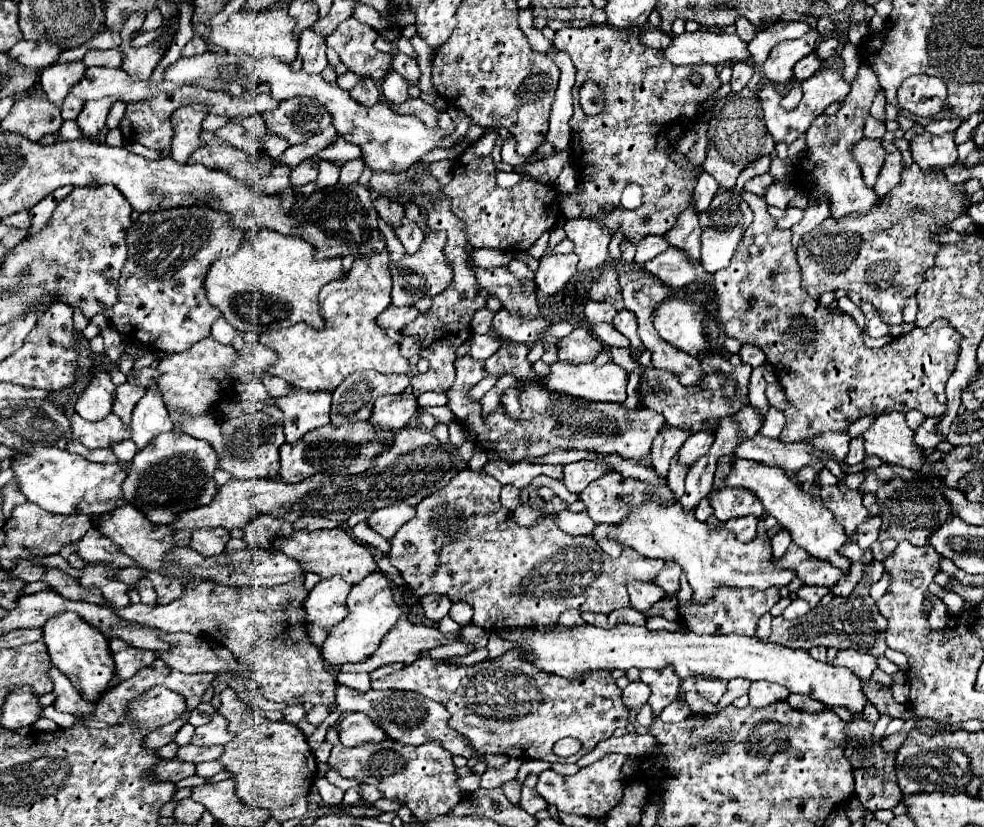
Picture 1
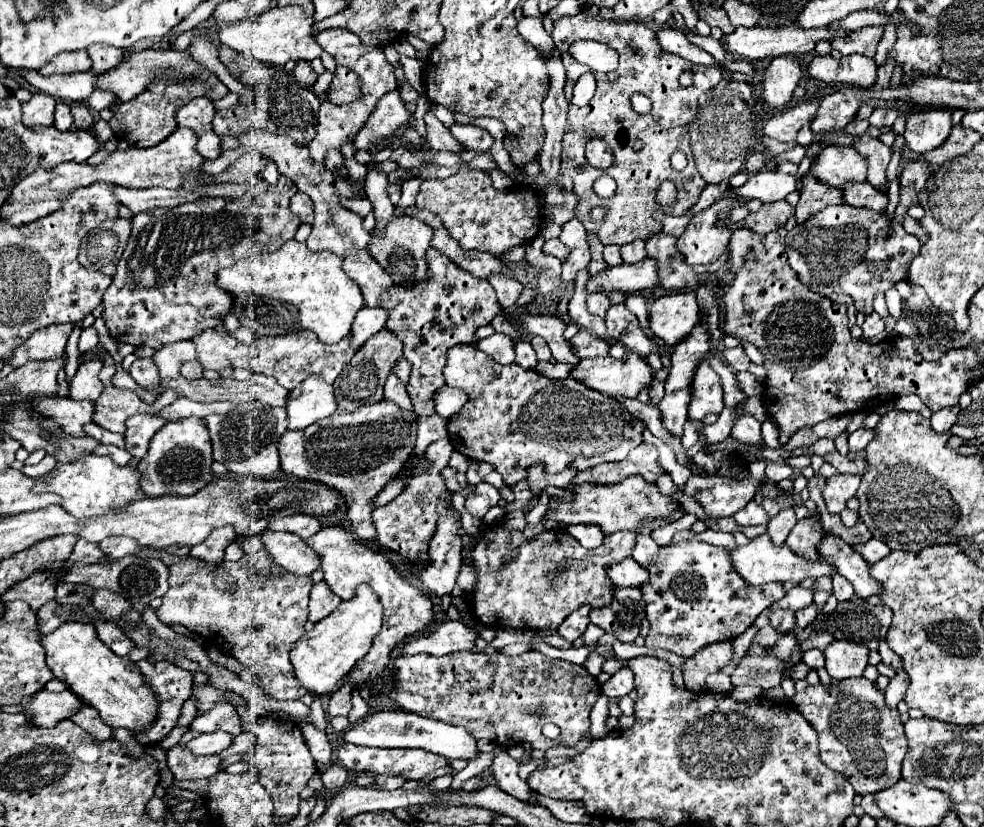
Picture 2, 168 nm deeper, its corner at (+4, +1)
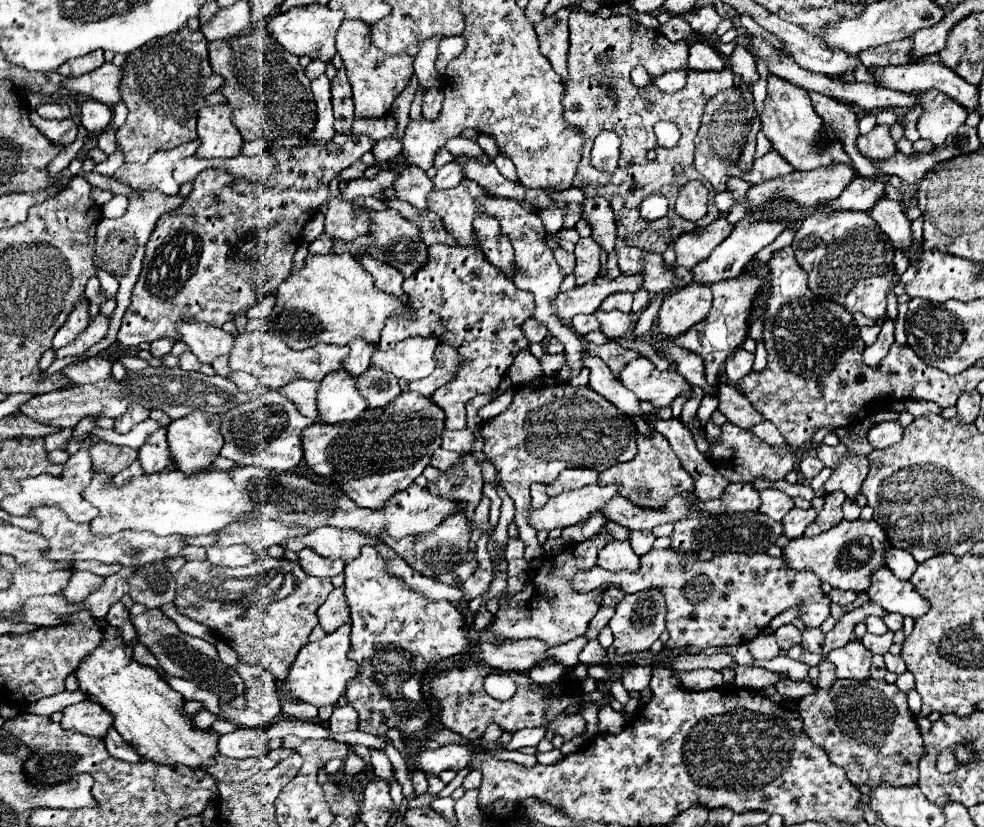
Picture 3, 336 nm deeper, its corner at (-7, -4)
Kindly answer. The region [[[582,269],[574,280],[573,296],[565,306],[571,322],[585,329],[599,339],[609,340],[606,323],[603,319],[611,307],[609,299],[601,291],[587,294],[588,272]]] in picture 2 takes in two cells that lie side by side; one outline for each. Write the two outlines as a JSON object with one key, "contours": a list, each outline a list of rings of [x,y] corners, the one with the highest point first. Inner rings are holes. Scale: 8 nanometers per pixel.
{"contours":[[[[582,269],[576,275],[574,280],[573,296],[569,304],[565,306],[567,314],[571,322],[579,326],[580,329],[585,329],[593,335],[597,335],[599,339],[609,340],[606,323],[599,315],[594,315],[587,309],[587,289],[586,284],[589,280],[588,272]]],[[[601,291],[587,294],[587,309],[594,315],[599,315],[600,317],[606,316],[606,312],[611,307],[609,299],[605,293]]]]}

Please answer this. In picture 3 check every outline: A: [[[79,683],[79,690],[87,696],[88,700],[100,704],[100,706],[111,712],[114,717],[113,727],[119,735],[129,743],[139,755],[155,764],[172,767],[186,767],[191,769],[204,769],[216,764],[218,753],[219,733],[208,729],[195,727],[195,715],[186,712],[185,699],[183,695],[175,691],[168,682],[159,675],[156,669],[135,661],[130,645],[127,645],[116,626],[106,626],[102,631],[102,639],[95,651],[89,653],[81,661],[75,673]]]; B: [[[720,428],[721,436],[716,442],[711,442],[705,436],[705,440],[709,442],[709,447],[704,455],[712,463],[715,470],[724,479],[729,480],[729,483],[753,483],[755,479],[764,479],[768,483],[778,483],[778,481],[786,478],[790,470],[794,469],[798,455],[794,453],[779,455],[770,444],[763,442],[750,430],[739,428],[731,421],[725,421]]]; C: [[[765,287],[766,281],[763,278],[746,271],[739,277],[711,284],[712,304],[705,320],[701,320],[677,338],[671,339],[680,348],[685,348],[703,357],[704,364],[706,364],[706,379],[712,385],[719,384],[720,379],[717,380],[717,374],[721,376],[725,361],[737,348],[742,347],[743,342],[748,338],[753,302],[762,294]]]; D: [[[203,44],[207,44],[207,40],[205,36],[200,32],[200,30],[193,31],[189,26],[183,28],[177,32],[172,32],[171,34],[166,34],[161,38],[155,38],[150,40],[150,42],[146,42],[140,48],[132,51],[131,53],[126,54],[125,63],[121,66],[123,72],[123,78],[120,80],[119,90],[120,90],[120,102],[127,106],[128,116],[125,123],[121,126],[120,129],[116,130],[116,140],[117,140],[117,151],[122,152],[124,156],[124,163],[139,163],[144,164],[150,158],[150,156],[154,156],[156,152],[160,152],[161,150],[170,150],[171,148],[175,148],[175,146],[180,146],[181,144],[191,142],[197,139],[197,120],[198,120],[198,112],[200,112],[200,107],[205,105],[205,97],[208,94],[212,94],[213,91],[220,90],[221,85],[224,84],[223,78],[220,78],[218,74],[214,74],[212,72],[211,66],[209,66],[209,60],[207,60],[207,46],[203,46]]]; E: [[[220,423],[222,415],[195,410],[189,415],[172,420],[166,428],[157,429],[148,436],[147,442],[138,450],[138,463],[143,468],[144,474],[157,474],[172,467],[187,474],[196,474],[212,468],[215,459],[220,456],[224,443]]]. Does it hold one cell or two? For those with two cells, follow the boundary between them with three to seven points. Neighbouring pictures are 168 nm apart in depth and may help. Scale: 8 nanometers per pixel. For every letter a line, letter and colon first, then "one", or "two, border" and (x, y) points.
A: one
B: one
C: one
D: one
E: two, border (166, 428), (166, 439), (174, 466)

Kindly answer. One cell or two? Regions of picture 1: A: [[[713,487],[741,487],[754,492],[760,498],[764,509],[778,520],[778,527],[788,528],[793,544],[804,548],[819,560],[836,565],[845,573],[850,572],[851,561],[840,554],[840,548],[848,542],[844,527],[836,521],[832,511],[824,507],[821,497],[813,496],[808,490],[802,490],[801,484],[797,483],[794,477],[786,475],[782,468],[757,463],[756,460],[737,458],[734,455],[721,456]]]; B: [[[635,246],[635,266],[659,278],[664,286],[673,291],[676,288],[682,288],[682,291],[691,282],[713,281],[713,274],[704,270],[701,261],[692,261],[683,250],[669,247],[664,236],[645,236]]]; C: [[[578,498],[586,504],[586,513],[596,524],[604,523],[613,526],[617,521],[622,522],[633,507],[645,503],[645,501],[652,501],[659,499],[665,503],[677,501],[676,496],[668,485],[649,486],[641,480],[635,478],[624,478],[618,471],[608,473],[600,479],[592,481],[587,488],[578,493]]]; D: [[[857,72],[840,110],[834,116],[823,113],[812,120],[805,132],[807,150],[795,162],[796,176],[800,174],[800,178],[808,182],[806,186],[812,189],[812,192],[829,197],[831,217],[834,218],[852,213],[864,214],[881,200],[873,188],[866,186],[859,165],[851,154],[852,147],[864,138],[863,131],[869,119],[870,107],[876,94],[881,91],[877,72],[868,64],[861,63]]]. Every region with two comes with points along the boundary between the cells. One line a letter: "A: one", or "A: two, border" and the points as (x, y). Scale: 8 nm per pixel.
A: one
B: two, border (669, 247), (646, 262), (637, 265)
C: one
D: one

